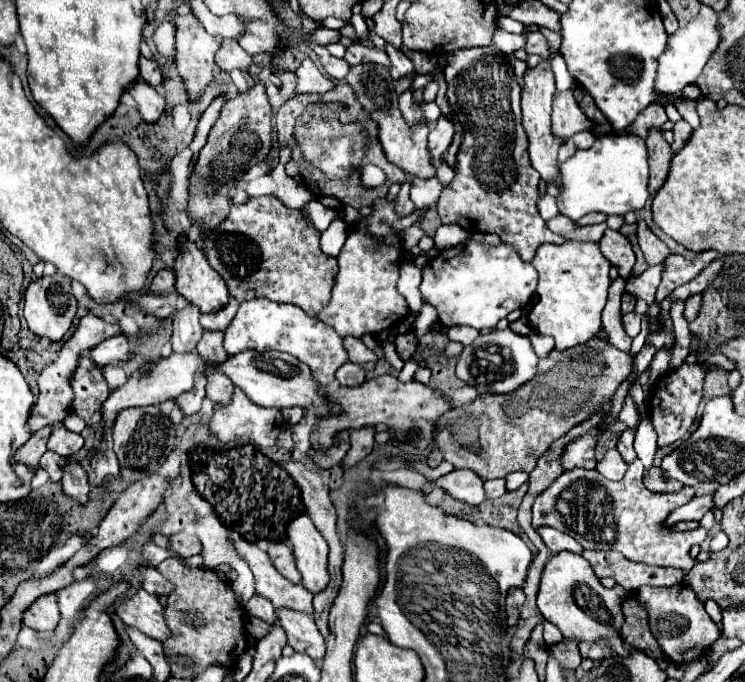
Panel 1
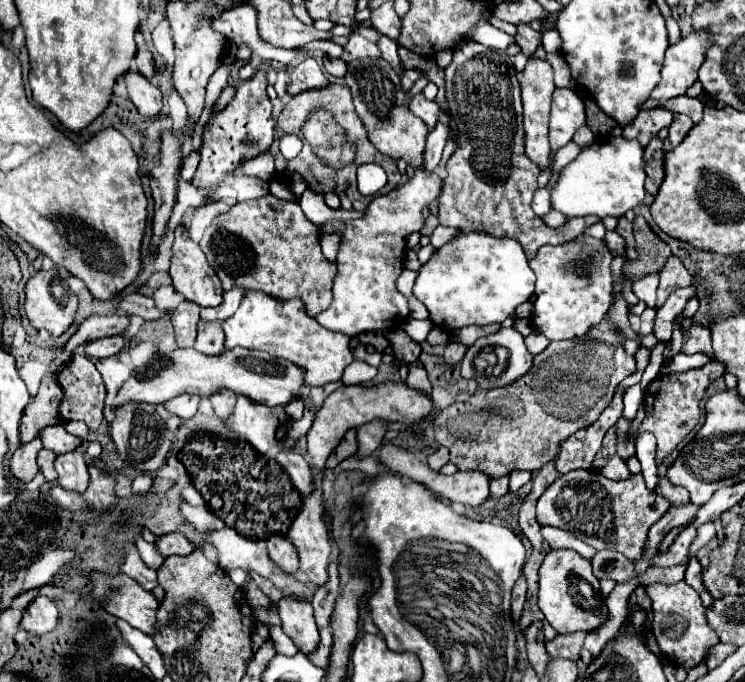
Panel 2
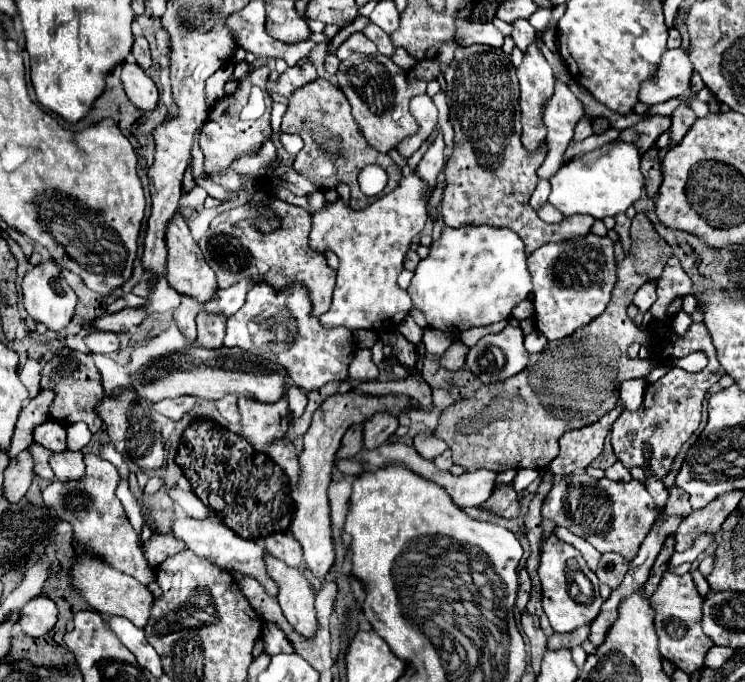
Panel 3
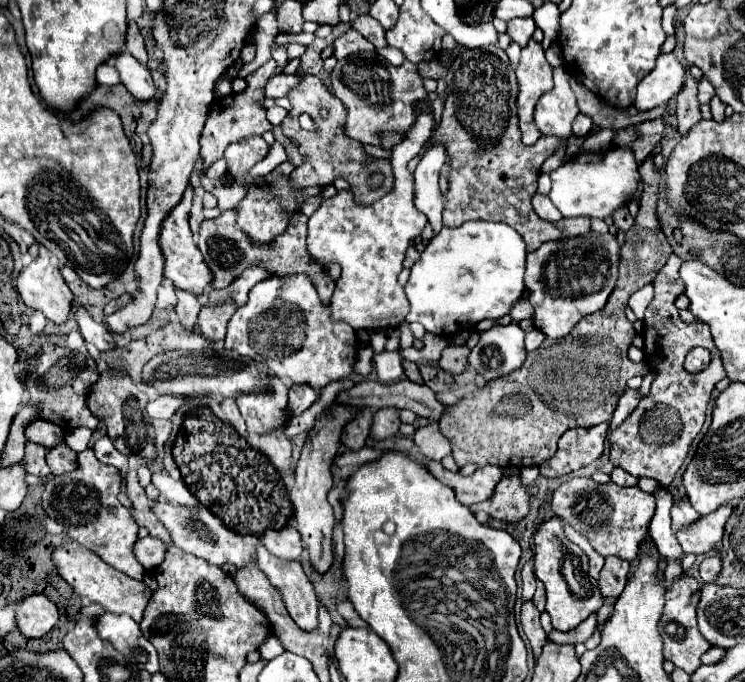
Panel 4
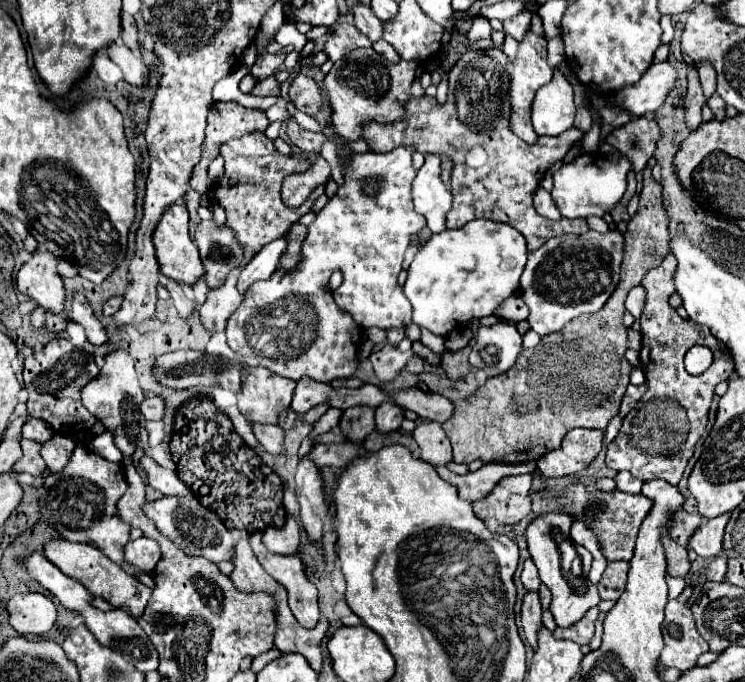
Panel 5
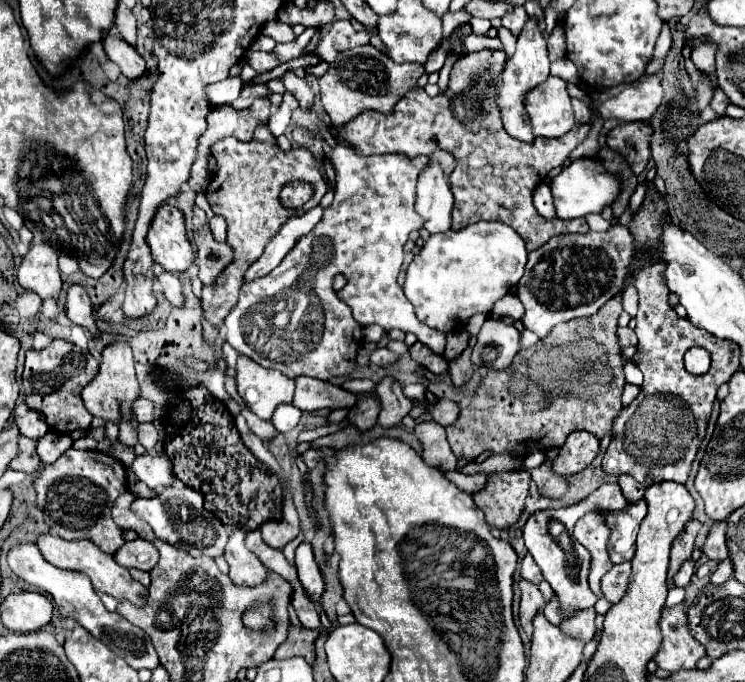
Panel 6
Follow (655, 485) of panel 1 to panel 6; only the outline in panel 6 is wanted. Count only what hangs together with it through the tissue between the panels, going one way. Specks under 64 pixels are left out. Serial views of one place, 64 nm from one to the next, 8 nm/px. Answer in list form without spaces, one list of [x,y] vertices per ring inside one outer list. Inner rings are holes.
[[[690,520],[684,530],[680,532],[678,540],[674,540],[672,544],[672,558],[670,558],[670,568],[668,568],[668,578],[666,578],[666,584],[668,588],[674,588],[674,576],[678,574],[678,570],[682,568],[682,564],[686,562],[686,558],[692,558],[692,550],[694,550],[694,540],[700,532],[702,524],[698,520]]]

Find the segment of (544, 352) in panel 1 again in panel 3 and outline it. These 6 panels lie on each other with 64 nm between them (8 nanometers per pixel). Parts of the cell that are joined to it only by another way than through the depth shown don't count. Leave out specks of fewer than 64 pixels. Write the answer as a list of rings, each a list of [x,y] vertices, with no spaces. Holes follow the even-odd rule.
[[[534,330],[534,332],[530,332],[528,336],[526,336],[526,340],[524,340],[524,344],[526,344],[526,350],[528,352],[538,352],[540,348],[544,348],[546,346],[546,338],[538,332],[538,330]]]

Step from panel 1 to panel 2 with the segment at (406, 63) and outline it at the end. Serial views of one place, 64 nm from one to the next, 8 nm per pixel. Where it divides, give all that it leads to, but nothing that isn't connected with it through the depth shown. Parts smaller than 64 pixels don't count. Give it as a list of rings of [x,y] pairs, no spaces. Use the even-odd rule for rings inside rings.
[[[378,34],[380,38],[378,38],[378,48],[382,50],[382,56],[390,62],[390,64],[394,64],[394,70],[396,72],[402,72],[402,66],[400,66],[400,58],[398,58],[398,52],[396,52],[396,42],[394,40],[390,40],[388,36],[382,36],[382,34]]]

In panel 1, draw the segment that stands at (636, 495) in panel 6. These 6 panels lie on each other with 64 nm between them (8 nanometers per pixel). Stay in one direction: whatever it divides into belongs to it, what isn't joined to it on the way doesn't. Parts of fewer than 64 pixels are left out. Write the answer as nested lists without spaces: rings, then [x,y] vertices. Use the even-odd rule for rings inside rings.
[[[608,450],[604,460],[596,464],[596,470],[608,480],[622,480],[622,476],[626,474],[626,468],[628,466],[618,450]]]

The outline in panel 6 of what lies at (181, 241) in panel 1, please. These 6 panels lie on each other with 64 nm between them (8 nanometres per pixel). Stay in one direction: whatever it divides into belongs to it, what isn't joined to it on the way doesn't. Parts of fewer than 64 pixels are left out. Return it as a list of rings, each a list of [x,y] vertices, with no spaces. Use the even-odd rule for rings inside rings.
[[[164,204],[154,214],[146,244],[150,246],[154,260],[168,272],[184,272],[194,260],[194,252],[184,230],[184,216],[170,204]]]

